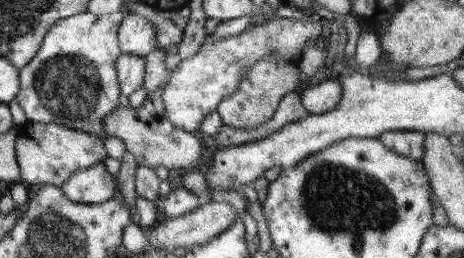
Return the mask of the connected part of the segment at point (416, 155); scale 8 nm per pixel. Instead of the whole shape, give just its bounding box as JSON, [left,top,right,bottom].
[378,130,425,163]

